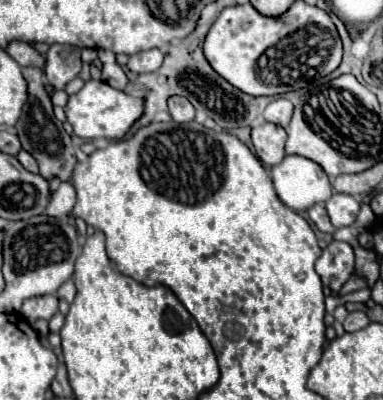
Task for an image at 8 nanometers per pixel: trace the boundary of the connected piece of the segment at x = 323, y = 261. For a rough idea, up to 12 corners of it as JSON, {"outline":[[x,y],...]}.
{"outline":[[333,241],[315,263],[325,287],[339,291],[353,275],[349,243]]}

